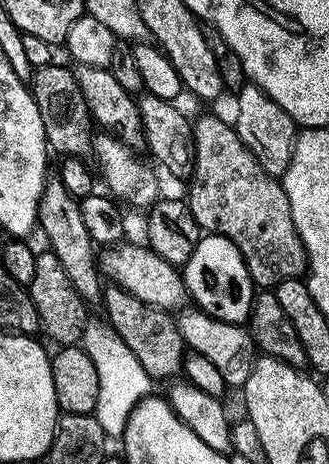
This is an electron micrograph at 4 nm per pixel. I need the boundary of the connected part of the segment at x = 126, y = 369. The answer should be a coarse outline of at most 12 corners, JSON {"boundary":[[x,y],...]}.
{"boundary":[[105,321],[80,345],[100,372],[95,418],[121,435],[154,380]]}

